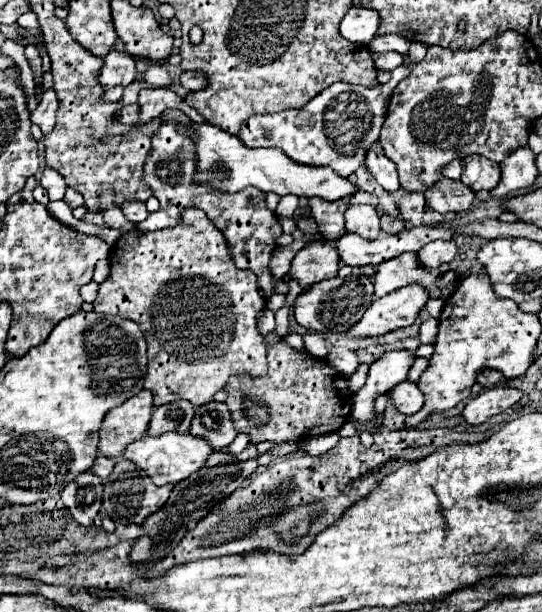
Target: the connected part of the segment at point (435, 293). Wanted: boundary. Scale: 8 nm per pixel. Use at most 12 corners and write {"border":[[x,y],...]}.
{"border":[[405,252],[377,266],[375,296],[421,284],[431,298],[439,270],[425,270]]}

